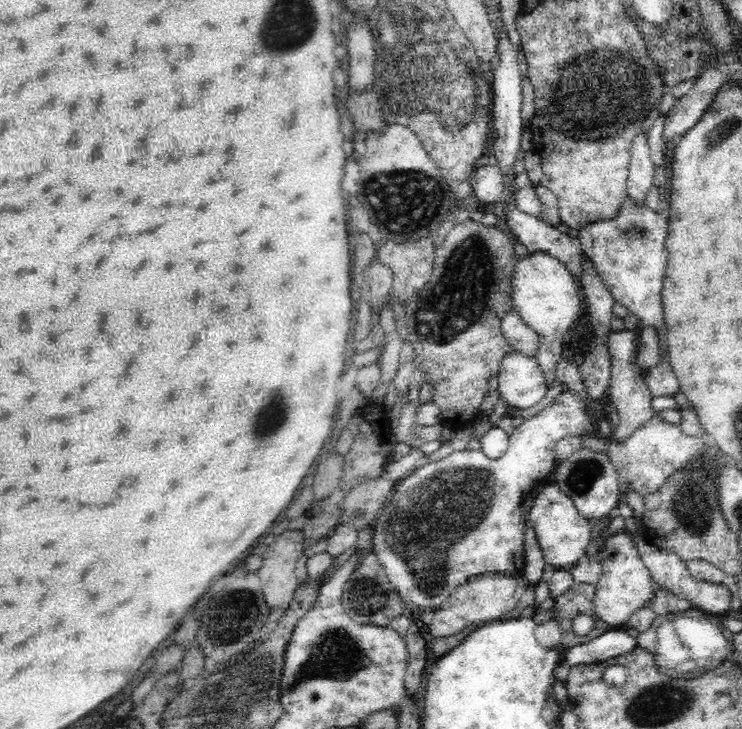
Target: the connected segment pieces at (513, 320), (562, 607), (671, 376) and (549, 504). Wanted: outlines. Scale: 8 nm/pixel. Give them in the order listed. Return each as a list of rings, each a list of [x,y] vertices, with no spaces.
[[[508,312],[504,316],[504,320],[502,320],[502,332],[504,332],[504,338],[510,342],[510,346],[512,346],[514,352],[536,358],[536,352],[540,348],[538,334],[532,332],[532,328],[528,328],[520,320],[518,312]]]
[[[572,584],[572,588],[558,596],[556,598],[556,620],[560,622],[562,626],[562,648],[564,648],[564,658],[570,660],[574,648],[578,644],[584,644],[586,640],[592,640],[592,638],[598,638],[600,634],[612,630],[612,626],[604,624],[602,620],[594,620],[594,630],[586,636],[586,638],[580,638],[572,632],[572,622],[580,616],[580,614],[588,614],[592,618],[596,618],[596,612],[594,612],[594,596],[596,596],[596,584]]]
[[[626,198],[620,204],[620,210],[614,218],[602,220],[598,224],[590,224],[580,230],[580,240],[584,254],[590,256],[596,270],[602,276],[602,282],[608,286],[616,304],[622,304],[632,316],[640,320],[642,326],[654,328],[660,340],[660,352],[664,354],[660,364],[650,368],[648,376],[644,378],[652,396],[674,396],[680,392],[678,376],[670,366],[668,356],[668,326],[664,322],[664,304],[662,304],[662,290],[664,290],[664,276],[668,268],[668,252],[666,252],[666,238],[668,238],[670,222],[668,214],[654,212],[646,204],[636,204],[634,200]]]
[[[548,482],[548,486],[544,486],[542,492],[534,498],[528,520],[536,530],[536,538],[544,552],[546,564],[554,566],[554,570],[570,572],[576,566],[576,562],[580,562],[580,558],[588,554],[588,546],[592,542],[590,538],[592,526],[588,524],[588,518],[584,518],[578,512],[574,500],[566,492],[562,492],[562,488],[556,482]]]

